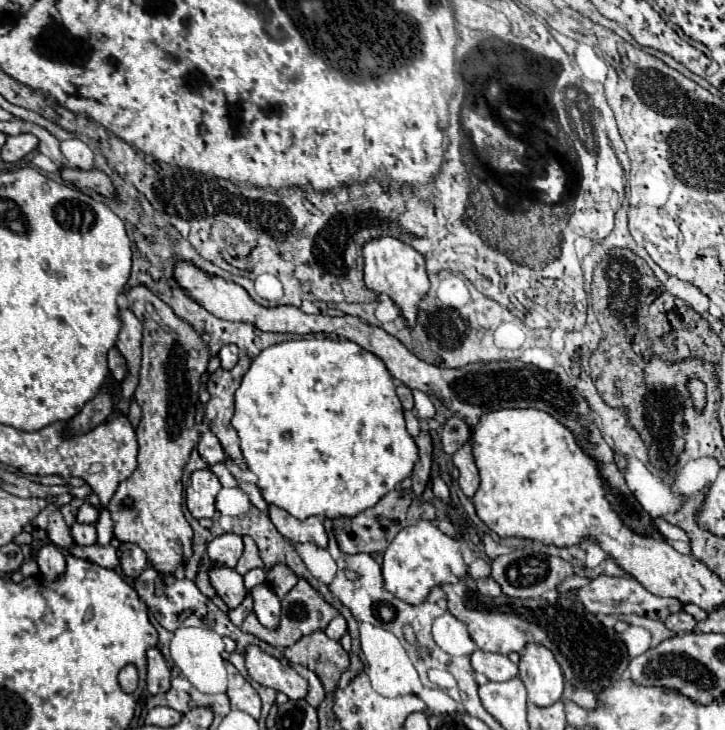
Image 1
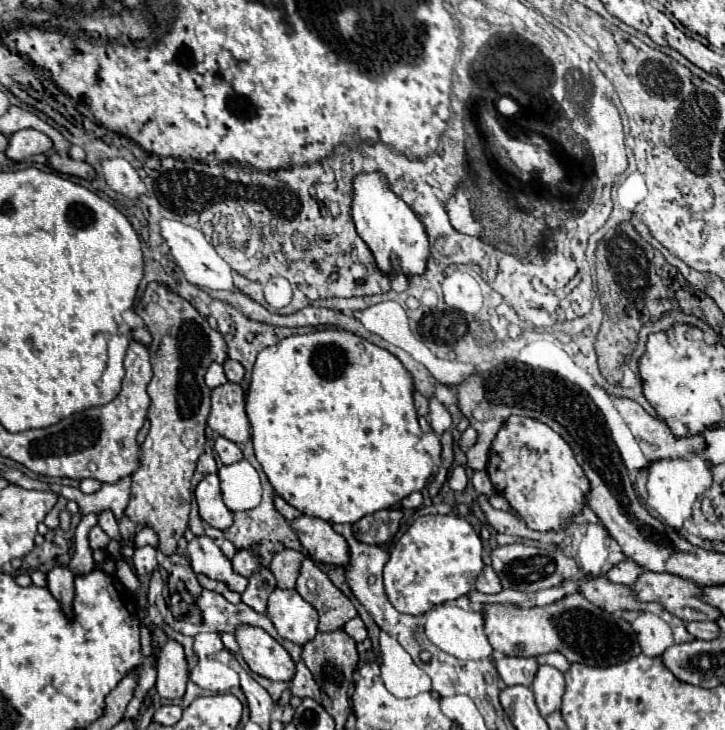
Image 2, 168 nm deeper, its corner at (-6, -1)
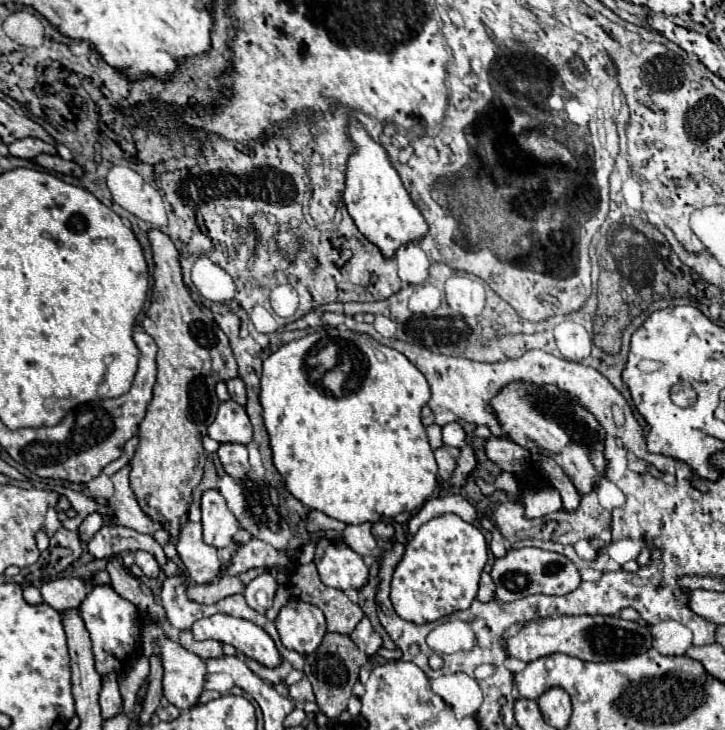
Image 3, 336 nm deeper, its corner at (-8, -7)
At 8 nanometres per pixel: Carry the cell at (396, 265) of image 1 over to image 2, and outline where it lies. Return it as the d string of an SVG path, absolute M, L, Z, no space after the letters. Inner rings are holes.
M363 173L363 175L357 175L353 179L353 221L355 221L359 237L371 249L371 253L375 257L375 263L377 263L381 273L385 273L385 275L403 273L405 277L413 277L413 275L423 275L425 273L427 259L429 259L429 241L427 241L427 235L425 235L425 227L419 221L419 217L405 205L405 201L401 201L389 189L389 183L379 173Z

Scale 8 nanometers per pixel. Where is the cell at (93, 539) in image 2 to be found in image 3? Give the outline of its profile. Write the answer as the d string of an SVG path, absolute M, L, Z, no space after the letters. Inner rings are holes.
M103 525L95 533L95 537L89 541L89 553L97 559L107 559L111 555L119 555L123 551L137 551L137 549L149 551L159 561L159 565L167 577L179 573L179 567L165 557L163 547L151 535L137 533L135 529L121 527L121 525L117 525L117 527Z

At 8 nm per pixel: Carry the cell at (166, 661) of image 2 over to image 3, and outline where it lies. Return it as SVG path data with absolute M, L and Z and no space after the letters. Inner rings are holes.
M151 619L143 621L141 655L145 655L145 657L157 655L161 659L161 663L163 663L163 697L171 705L175 705L177 709L191 709L199 701L199 695L205 689L205 677L207 677L205 661L199 655L195 655L195 653L187 651L185 647L181 647L179 643L171 641L163 633L163 627L161 627L159 621L151 621Z

